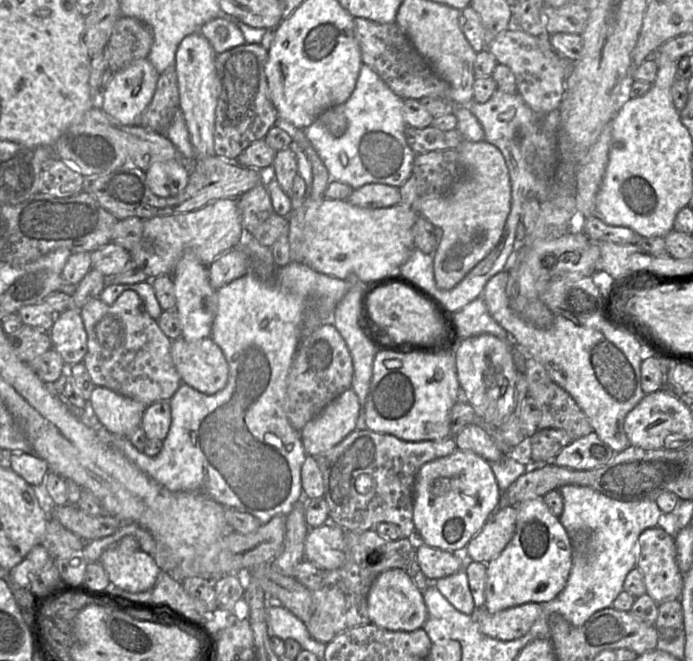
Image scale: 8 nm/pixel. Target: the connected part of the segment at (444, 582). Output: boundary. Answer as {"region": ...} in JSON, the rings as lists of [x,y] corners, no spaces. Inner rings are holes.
{"region":[[[464,567],[452,575],[434,581],[434,584],[441,595],[456,610],[466,615],[472,615],[475,612],[475,605]]]}

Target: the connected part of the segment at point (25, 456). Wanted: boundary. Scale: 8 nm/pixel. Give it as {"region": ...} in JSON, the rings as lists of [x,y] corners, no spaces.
{"region":[[[12,453],[8,455],[6,467],[9,467],[32,487],[43,486],[46,476],[50,472],[47,462],[34,453]]]}

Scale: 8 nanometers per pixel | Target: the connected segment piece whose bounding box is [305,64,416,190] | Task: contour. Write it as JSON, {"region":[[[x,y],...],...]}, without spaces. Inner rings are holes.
{"region":[[[362,64],[356,86],[343,104],[348,127],[345,134],[334,137],[319,121],[305,129],[319,158],[328,170],[331,181],[338,181],[357,190],[367,184],[383,184],[400,188],[412,176],[416,154],[407,145],[402,115],[403,99],[395,95],[380,77]]]}

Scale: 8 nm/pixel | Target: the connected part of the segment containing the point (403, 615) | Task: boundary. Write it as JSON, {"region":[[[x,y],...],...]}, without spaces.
{"region":[[[403,569],[384,571],[374,580],[368,593],[367,607],[370,622],[389,631],[417,630],[423,627],[428,616],[422,592]]]}

